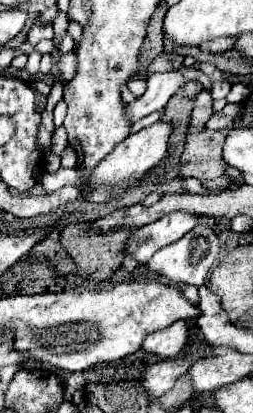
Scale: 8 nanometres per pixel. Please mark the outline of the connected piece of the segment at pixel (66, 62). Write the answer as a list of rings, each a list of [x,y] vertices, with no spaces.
[[[63,53],[61,59],[59,59],[59,69],[63,73],[63,83],[67,83],[69,79],[73,79],[73,75],[77,71],[77,55]]]

